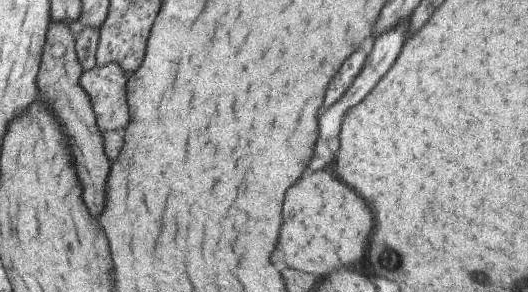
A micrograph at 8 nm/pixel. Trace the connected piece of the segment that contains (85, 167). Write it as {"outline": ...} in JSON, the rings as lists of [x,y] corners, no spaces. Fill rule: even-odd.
{"outline":[[[50,20],[43,45],[44,49],[41,53],[42,57],[40,57],[36,89],[38,89],[40,101],[48,103],[48,109],[50,111],[54,109],[58,121],[64,125],[66,139],[70,141],[70,149],[72,149],[72,155],[74,155],[78,181],[84,183],[82,197],[84,197],[86,209],[90,211],[90,215],[98,217],[104,209],[104,203],[106,203],[104,185],[106,185],[110,163],[108,163],[104,149],[102,149],[102,139],[100,139],[100,133],[98,133],[96,121],[94,121],[92,106],[83,88],[80,87],[79,77],[82,72],[76,58],[76,51],[74,51],[75,38],[75,31],[69,28],[68,24],[62,21],[54,23]]]}

